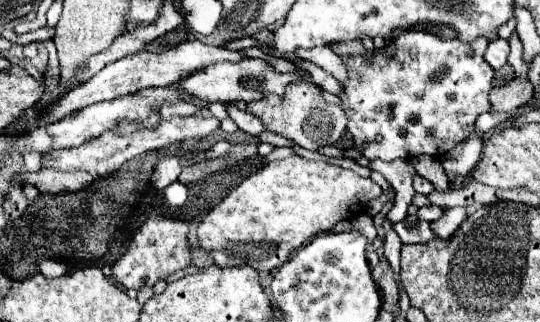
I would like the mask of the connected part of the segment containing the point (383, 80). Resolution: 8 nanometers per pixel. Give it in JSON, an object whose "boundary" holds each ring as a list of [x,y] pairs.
{"boundary":[[[408,29],[382,49],[374,49],[368,63],[366,53],[348,57],[344,61],[348,69],[348,83],[342,85],[340,99],[344,113],[348,115],[348,131],[352,133],[358,151],[370,161],[414,159],[420,155],[438,157],[474,135],[482,137],[474,123],[480,113],[490,111],[488,93],[494,79],[494,69],[484,61],[486,47],[486,39],[474,39],[468,43],[460,39],[442,39],[420,29]]]}

